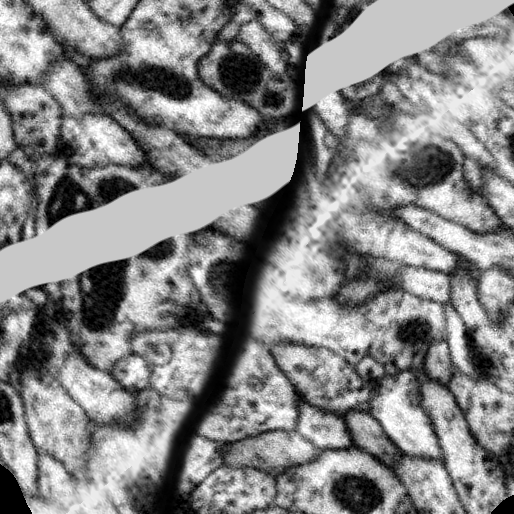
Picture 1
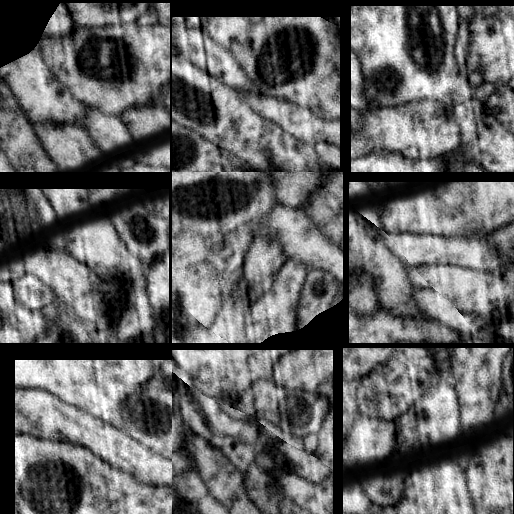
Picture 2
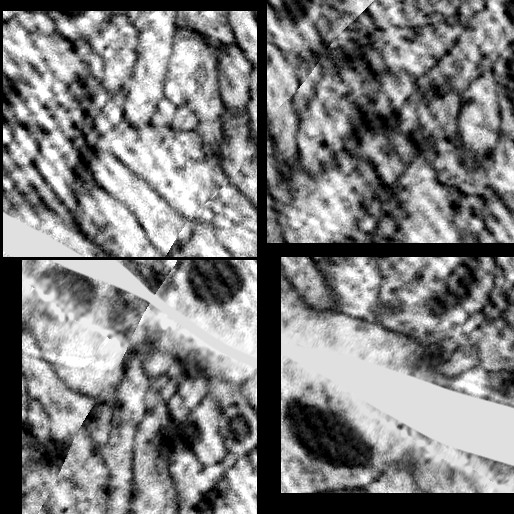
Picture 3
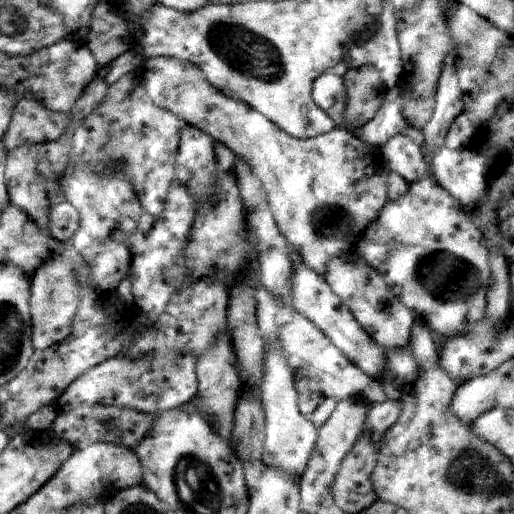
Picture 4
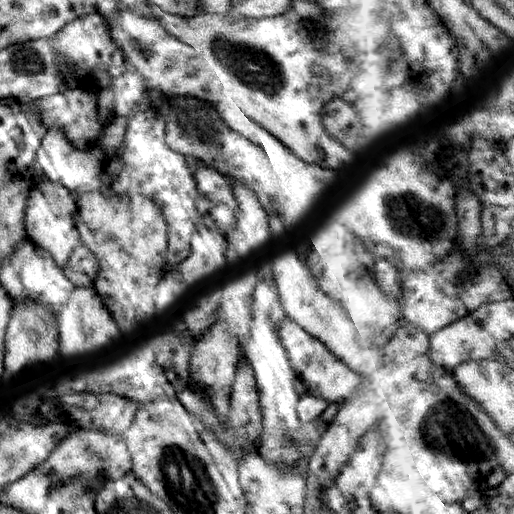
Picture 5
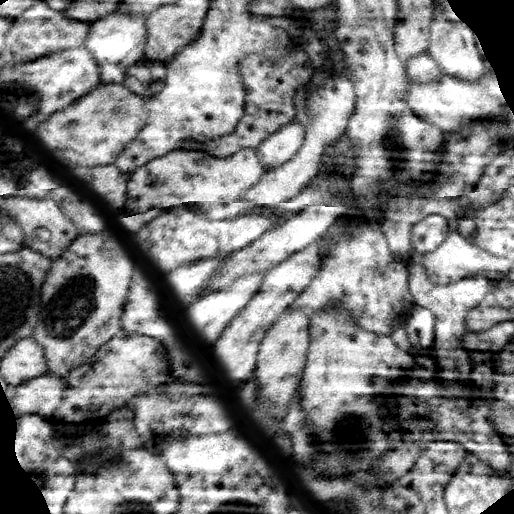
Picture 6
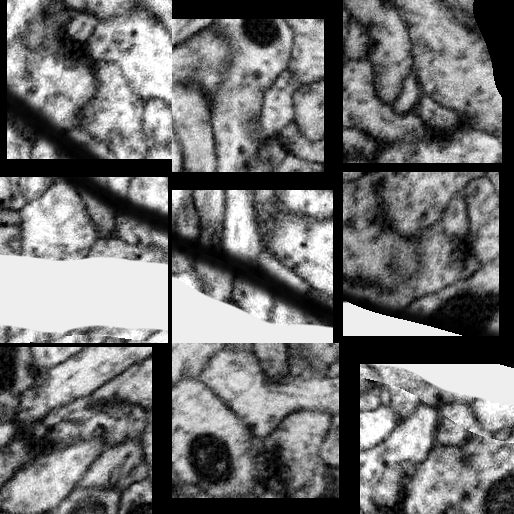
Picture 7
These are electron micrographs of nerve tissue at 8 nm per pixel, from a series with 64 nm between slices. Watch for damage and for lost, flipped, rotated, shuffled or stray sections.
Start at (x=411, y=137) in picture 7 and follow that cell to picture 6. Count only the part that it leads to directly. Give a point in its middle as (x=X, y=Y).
(x=449, y=304)

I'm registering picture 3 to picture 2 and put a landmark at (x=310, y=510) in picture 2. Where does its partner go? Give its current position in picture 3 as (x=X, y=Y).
(x=176, y=483)

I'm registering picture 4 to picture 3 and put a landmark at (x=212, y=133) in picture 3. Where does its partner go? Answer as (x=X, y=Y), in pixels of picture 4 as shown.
(x=277, y=389)

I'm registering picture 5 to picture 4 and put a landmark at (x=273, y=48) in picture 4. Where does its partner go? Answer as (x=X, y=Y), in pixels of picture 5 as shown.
(x=278, y=64)

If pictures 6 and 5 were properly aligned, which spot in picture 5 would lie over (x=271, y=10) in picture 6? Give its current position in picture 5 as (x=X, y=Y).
(x=87, y=118)

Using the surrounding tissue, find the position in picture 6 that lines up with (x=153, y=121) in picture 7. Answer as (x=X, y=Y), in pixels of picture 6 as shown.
(x=281, y=132)

